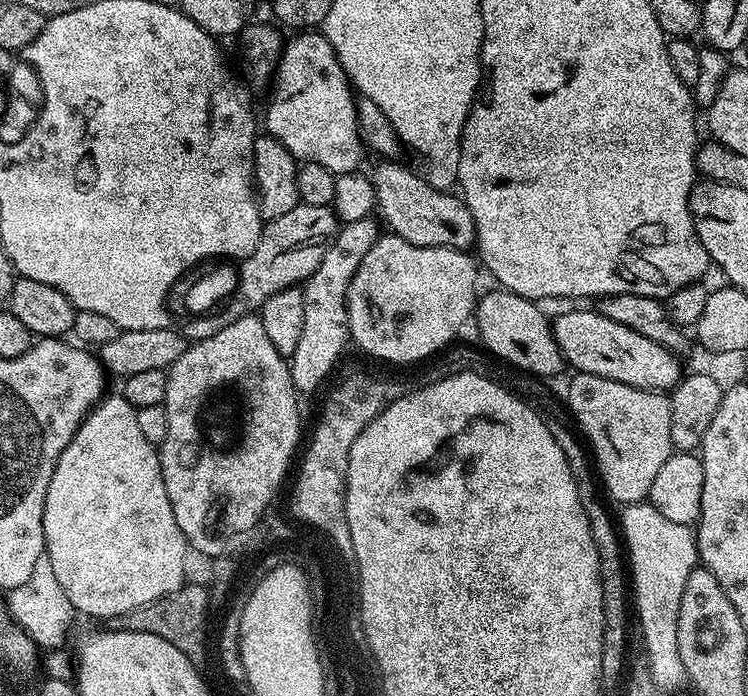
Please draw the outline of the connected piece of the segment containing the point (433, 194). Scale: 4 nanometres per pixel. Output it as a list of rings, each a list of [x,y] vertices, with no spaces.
[[[380,162],[370,172],[376,191],[378,216],[386,228],[388,223],[387,231],[414,246],[471,249],[476,242],[476,227],[463,199],[459,195],[448,196],[452,194],[433,188],[423,175],[411,172],[406,165],[400,163]]]

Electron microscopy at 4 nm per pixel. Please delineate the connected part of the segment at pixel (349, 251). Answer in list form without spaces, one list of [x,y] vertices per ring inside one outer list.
[[[369,218],[343,225],[336,233],[336,241],[326,250],[326,258],[318,262],[318,270],[309,280],[303,281],[306,318],[302,325],[302,338],[290,358],[292,384],[297,393],[312,392],[332,372],[340,360],[344,347],[349,347],[348,291],[350,282],[366,258],[366,250],[382,235],[382,228],[375,219]]]

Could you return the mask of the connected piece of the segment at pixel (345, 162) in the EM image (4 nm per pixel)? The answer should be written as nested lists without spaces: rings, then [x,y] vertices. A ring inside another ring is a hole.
[[[300,30],[292,41],[285,43],[274,67],[274,79],[271,81],[272,101],[268,104],[268,113],[262,116],[262,124],[267,135],[273,136],[297,162],[318,162],[326,170],[335,172],[355,172],[361,167],[360,159],[366,156],[364,143],[358,134],[356,117],[356,96],[354,89],[338,62],[330,42],[320,30]]]

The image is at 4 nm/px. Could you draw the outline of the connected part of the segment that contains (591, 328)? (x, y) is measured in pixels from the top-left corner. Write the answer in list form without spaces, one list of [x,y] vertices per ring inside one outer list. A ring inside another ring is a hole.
[[[576,306],[573,312],[564,312],[557,320],[551,321],[554,342],[558,342],[558,350],[569,365],[573,364],[576,372],[598,374],[602,378],[610,378],[614,382],[622,382],[626,386],[647,388],[649,392],[671,390],[680,383],[680,359],[677,353],[658,342],[650,342],[642,334],[613,322],[603,316],[599,310],[592,312],[588,308]]]

